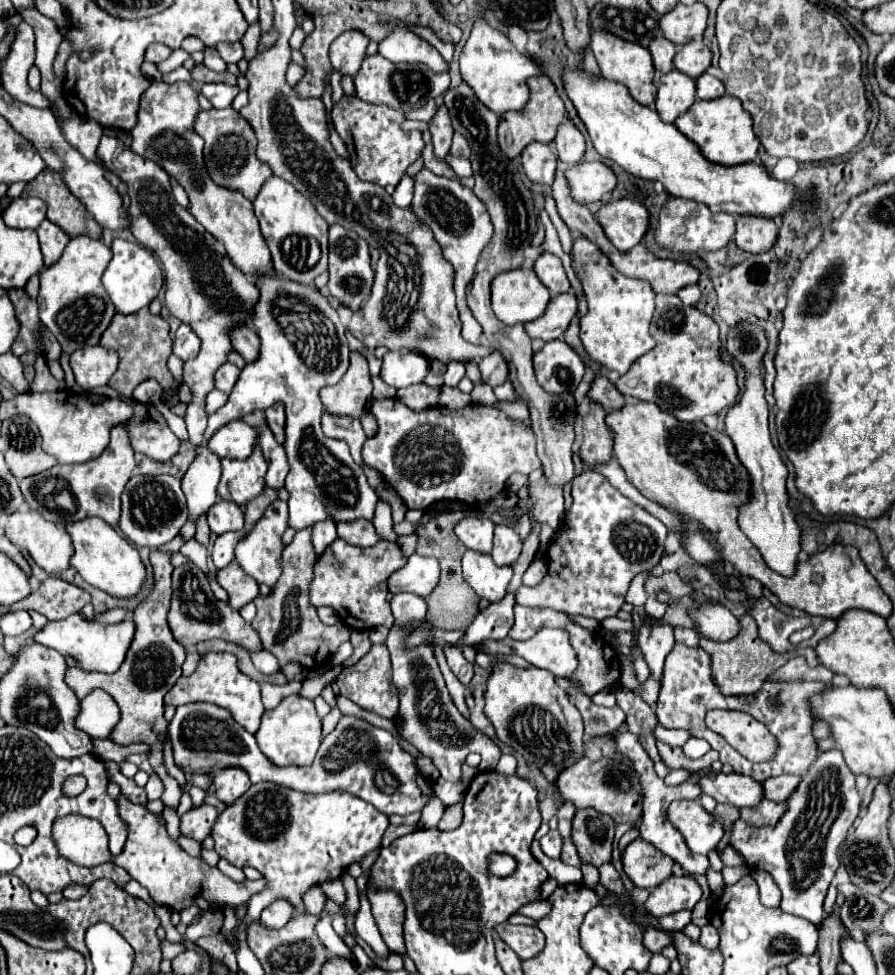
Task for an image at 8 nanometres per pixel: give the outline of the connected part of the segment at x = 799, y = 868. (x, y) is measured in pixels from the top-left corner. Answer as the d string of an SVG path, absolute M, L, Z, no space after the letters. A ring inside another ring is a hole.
M831 749L831 751L825 751L823 755L819 755L813 761L813 765L803 773L801 783L791 793L791 797L785 801L785 813L781 815L777 825L753 827L753 825L747 825L745 821L737 819L733 825L731 847L735 847L743 855L743 859L747 861L749 867L763 869L763 871L771 873L771 877L775 879L777 887L783 893L781 909L785 913L803 917L817 925L823 917L823 899L827 895L827 887L839 867L839 857L837 857L839 845L847 837L847 831L853 825L853 821L857 819L859 805L861 805L861 799L855 789L855 775L845 765L841 751Z

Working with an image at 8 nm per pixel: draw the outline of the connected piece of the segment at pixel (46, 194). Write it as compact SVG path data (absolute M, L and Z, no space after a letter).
M43 169L39 173L39 179L29 181L23 191L25 197L41 197L49 207L47 219L59 225L69 237L87 235L101 239L101 225L93 219L85 205L73 197L73 193L69 193L69 187L59 173Z

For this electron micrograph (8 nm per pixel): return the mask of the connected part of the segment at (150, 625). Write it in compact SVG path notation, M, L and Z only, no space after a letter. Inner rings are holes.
M159 549L151 551L151 565L153 565L153 589L147 595L147 599L141 601L141 605L133 611L133 619L137 623L133 645L129 647L127 659L121 665L121 669L113 675L97 673L97 671L83 671L79 667L67 669L67 685L75 691L77 699L83 699L93 689L103 689L109 693L115 703L121 709L121 719L111 731L109 739L117 745L131 745L131 743L145 743L149 745L149 763L153 771L159 775L159 779L165 785L165 793L161 795L161 801L165 805L175 807L181 797L179 783L167 773L165 759L163 759L163 743L169 723L163 717L163 695L175 685L175 681L181 677L181 665L185 661L185 649L173 641L171 629L167 625L167 613L169 613L169 599L171 599L171 571L173 565L169 563L171 553L163 553Z

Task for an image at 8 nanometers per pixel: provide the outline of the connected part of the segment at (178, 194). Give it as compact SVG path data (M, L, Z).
M171 178L170 182L175 201L177 201L177 203L179 203L183 208L187 209L189 206L189 199L185 190L177 183L177 181L175 181L175 179Z

